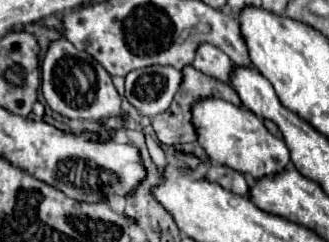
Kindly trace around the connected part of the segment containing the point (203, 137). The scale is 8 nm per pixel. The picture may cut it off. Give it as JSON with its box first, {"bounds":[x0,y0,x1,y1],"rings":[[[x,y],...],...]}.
{"bounds":[193,97,291,179],"rings":[[[217,97],[197,101],[197,105],[193,105],[193,125],[197,125],[197,143],[213,163],[227,165],[239,173],[251,175],[253,179],[279,173],[291,161],[285,141],[271,135],[261,117],[245,107],[229,105],[229,101],[221,101]]]}

